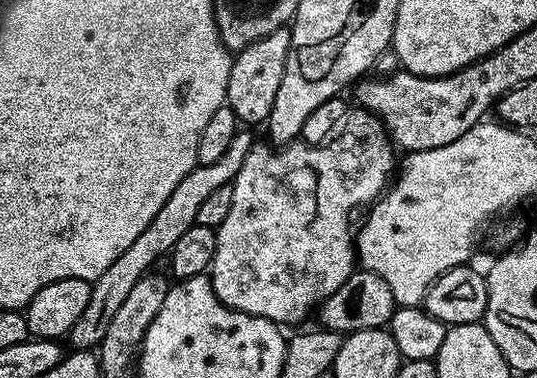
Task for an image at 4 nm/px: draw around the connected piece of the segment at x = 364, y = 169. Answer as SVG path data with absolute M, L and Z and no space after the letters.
M373 121L373 124L365 131L365 136L361 139L361 152L358 153L353 147L329 147L330 145L314 145L304 141L294 141L281 146L273 146L268 142L258 142L247 153L239 173L233 178L233 196L231 197L231 209L227 212L227 217L223 225L215 228L217 233L217 244L215 245L215 257L211 268L211 282L213 291L219 297L221 303L226 303L236 311L242 311L248 315L258 315L264 319L272 319L278 325L285 323L297 323L300 319L305 319L309 315L309 310L320 308L343 281L353 274L355 270L355 231L349 228L349 214L356 207L368 208L374 201L380 199L383 192L390 186L395 175L395 163L393 167L394 144L388 134L383 130L380 122Z

